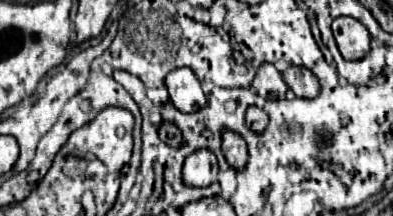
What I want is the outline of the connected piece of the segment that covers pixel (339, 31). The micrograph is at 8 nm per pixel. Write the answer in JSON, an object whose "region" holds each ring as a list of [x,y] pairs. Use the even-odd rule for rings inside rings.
{"region":[[[341,16],[333,20],[333,36],[337,40],[339,52],[345,60],[359,60],[369,52],[371,36],[367,28],[349,16]]]}

